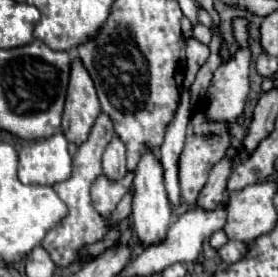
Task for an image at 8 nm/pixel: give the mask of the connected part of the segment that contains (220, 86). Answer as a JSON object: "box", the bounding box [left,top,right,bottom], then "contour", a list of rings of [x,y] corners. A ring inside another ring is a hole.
{"box":[207,19,249,146],"contour":[[[235,19],[233,21],[233,31],[235,31],[235,39],[237,43],[241,45],[239,51],[233,55],[233,59],[229,63],[223,63],[219,65],[219,69],[215,71],[213,75],[213,81],[211,81],[211,87],[207,91],[207,115],[213,119],[213,121],[227,121],[229,123],[229,129],[231,129],[231,143],[233,146],[237,146],[243,140],[245,136],[245,128],[241,125],[237,125],[237,117],[243,113],[243,107],[245,107],[245,99],[247,99],[247,93],[249,93],[249,47],[247,47],[247,21],[245,19]]]}

